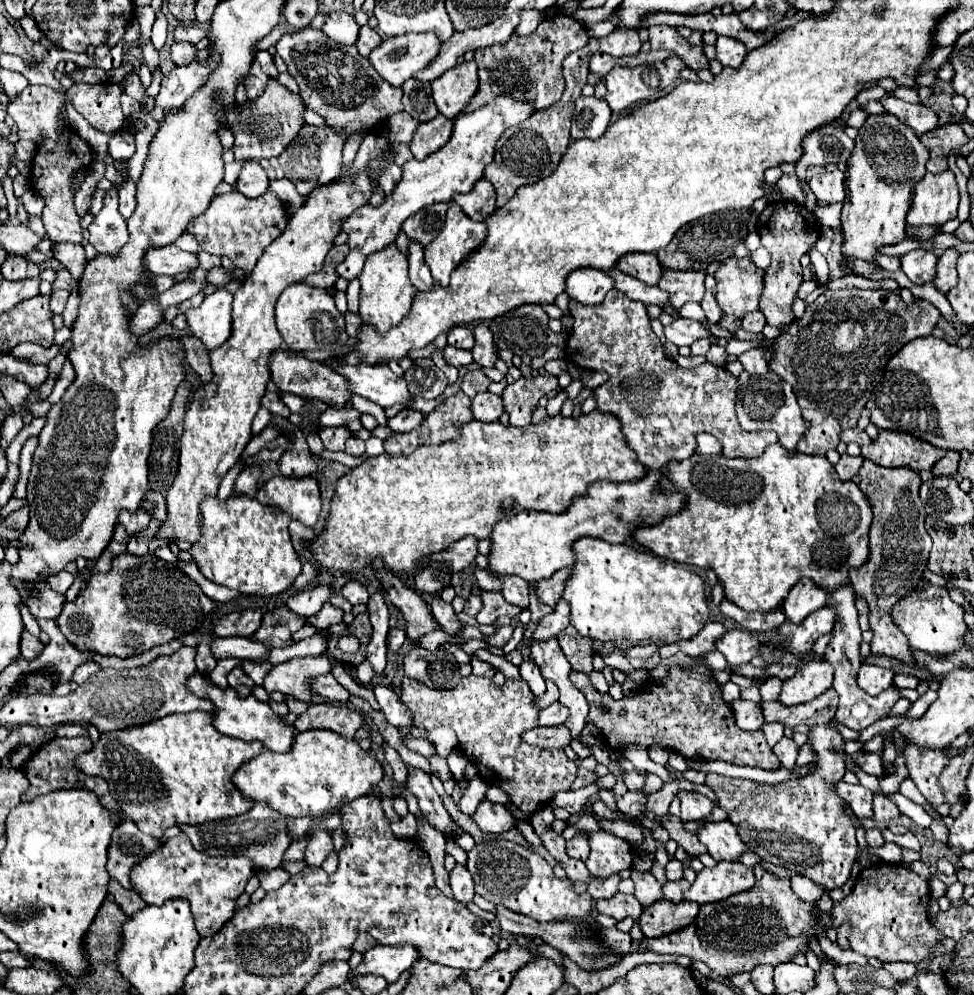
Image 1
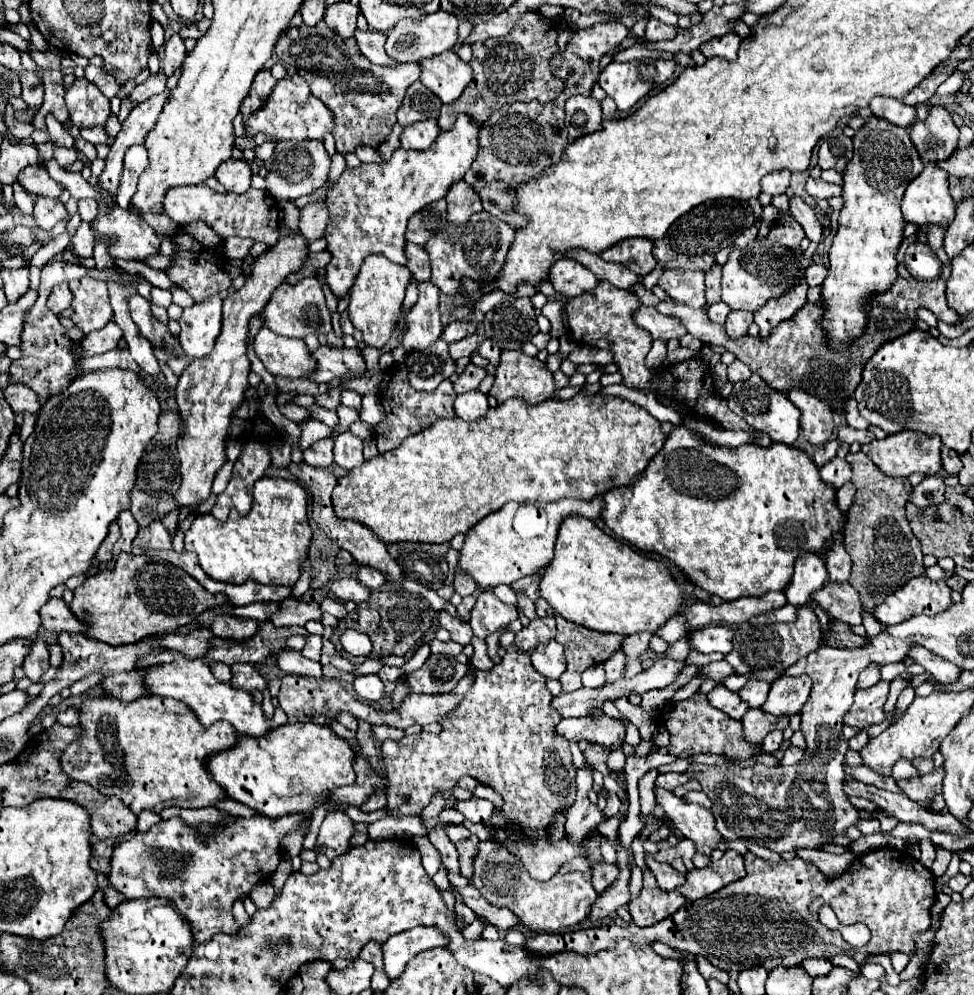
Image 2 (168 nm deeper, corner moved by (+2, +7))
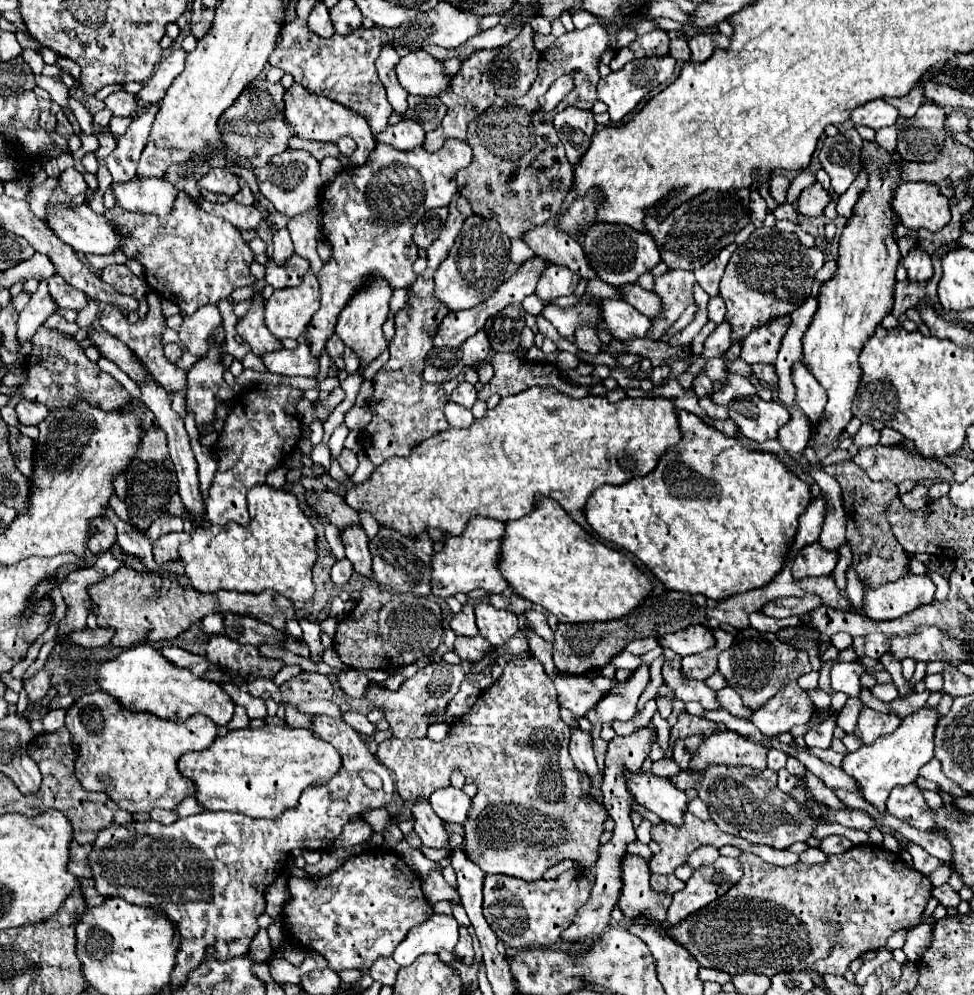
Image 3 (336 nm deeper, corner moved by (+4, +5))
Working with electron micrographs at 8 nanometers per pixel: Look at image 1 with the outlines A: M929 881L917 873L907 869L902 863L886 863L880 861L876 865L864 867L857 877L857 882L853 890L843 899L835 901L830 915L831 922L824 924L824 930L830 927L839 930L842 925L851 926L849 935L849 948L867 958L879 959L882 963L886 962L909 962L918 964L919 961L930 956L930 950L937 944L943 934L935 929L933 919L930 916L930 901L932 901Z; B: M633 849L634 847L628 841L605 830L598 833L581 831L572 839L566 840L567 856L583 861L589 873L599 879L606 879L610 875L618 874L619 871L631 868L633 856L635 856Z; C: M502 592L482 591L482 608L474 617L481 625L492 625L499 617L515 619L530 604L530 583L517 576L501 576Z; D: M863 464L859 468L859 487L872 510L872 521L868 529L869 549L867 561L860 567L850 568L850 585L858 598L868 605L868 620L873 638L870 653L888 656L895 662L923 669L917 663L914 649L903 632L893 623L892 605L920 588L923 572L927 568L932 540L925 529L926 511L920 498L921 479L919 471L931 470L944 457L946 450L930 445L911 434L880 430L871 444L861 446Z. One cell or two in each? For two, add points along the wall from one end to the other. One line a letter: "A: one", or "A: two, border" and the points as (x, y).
A: one
B: two, border (590, 833), (588, 836), (589, 851), (584, 861)
C: two, border (502, 592), (502, 597), (508, 603), (519, 606), (522, 609)
D: two, border (864, 459), (867, 458), (883, 467), (908, 467), (917, 472)

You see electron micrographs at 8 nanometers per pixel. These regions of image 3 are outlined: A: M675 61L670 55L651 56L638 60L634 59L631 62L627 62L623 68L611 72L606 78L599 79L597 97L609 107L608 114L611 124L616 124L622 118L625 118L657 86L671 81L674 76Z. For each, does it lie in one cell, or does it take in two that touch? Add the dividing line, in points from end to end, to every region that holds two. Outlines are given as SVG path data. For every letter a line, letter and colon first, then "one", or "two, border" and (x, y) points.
A: one

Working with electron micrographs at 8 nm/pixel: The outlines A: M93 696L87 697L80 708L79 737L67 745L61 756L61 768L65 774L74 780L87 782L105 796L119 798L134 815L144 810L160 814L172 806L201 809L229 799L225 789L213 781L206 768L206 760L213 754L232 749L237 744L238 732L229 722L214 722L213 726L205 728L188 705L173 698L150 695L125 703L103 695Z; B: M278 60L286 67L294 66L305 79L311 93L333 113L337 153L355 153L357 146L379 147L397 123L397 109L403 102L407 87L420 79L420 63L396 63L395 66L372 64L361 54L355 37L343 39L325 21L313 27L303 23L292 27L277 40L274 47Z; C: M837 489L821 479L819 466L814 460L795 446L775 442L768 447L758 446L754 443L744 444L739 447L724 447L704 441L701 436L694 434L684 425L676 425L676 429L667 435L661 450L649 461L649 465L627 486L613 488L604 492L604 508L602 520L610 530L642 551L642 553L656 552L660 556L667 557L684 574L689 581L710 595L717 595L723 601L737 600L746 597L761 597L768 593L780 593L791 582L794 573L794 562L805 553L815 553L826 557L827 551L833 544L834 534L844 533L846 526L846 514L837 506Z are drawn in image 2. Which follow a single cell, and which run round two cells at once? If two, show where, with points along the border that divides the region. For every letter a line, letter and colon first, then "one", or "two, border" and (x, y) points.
A: one
B: one
C: one

